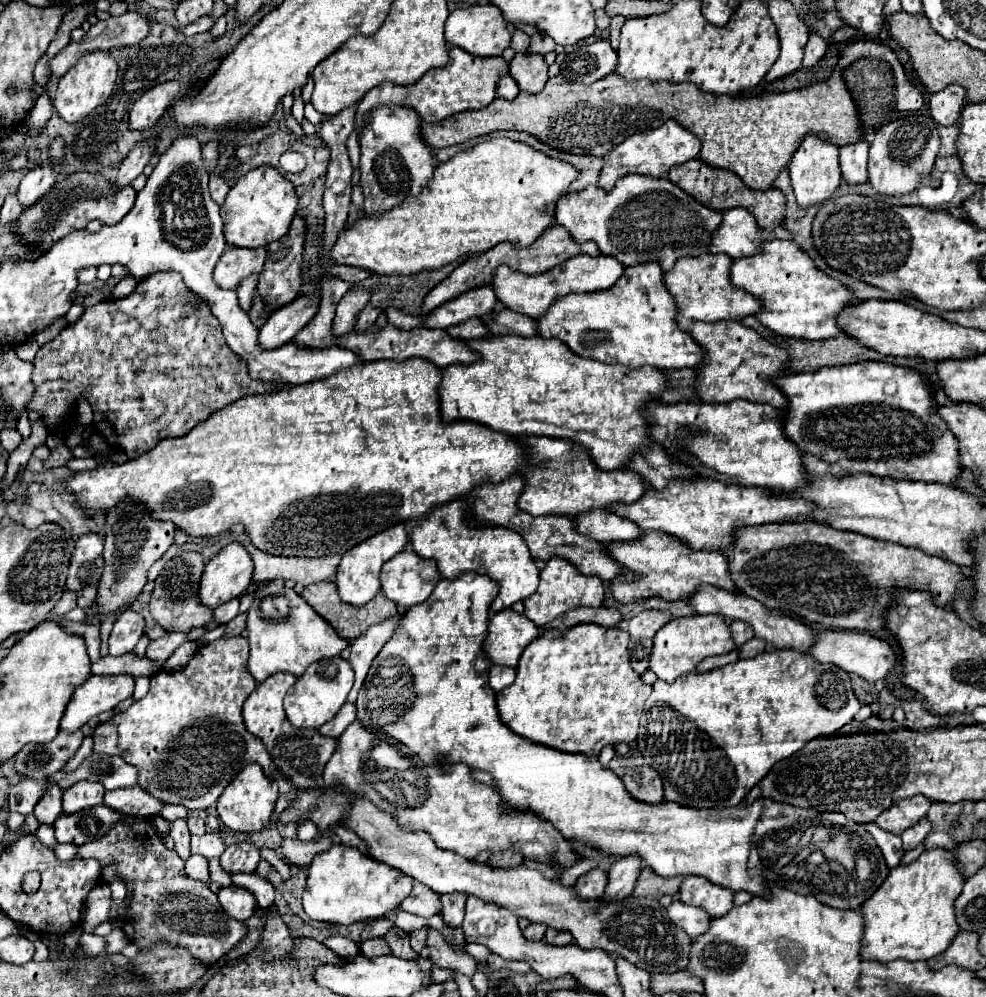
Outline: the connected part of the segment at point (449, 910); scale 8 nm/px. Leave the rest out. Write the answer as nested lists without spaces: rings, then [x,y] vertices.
[[[461,893],[442,894],[440,900],[443,902],[441,916],[447,926],[459,926],[463,922],[467,896]]]

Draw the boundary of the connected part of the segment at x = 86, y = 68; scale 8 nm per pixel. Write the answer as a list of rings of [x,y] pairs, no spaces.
[[[95,50],[91,54],[85,54],[81,62],[77,62],[75,66],[71,66],[67,70],[67,74],[59,80],[57,86],[57,94],[53,100],[55,112],[65,120],[65,122],[79,122],[85,116],[89,116],[97,106],[105,104],[107,98],[111,96],[115,82],[117,82],[117,62],[109,52],[103,50]]]

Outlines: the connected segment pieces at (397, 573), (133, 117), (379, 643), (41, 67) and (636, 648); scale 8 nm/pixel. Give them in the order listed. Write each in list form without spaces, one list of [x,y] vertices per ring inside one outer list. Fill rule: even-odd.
[[[403,550],[381,568],[381,592],[401,608],[411,608],[425,602],[435,584],[441,580],[435,560],[417,556],[411,550]]]
[[[177,80],[163,82],[149,92],[145,92],[129,112],[129,130],[147,130],[151,128],[163,112],[169,108],[169,104],[179,96],[181,84]]]
[[[401,614],[381,622],[381,624],[375,624],[371,626],[361,638],[353,640],[351,642],[351,658],[349,658],[349,664],[353,666],[353,672],[355,672],[355,684],[349,692],[349,702],[355,702],[357,698],[357,692],[367,676],[367,670],[373,662],[373,658],[379,654],[379,650],[383,648],[383,644],[391,638],[397,622],[401,620]]]
[[[43,56],[43,60],[39,60],[37,62],[37,68],[35,68],[35,72],[33,72],[33,76],[35,76],[35,82],[39,82],[39,84],[43,84],[43,86],[47,86],[49,84],[49,78],[47,78],[47,74],[49,74],[49,70],[47,70],[47,64],[49,64],[49,60],[51,60],[51,56]]]
[[[645,610],[645,612],[641,612],[629,620],[621,620],[617,624],[619,630],[629,632],[629,636],[631,636],[631,644],[629,644],[631,668],[637,670],[639,674],[643,674],[647,670],[655,632],[669,620],[671,620],[669,610]]]

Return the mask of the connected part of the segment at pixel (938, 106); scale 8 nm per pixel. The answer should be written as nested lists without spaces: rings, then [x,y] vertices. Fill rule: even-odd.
[[[955,84],[929,96],[929,112],[933,120],[939,122],[941,126],[957,124],[963,106],[965,106],[965,88]]]

